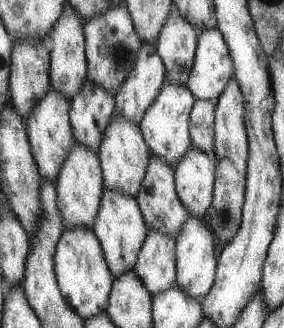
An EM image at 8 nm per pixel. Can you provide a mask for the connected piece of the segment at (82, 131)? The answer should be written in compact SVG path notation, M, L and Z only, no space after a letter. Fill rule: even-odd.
M85 79L79 93L71 99L68 111L75 143L96 153L103 129L113 113L114 95Z

